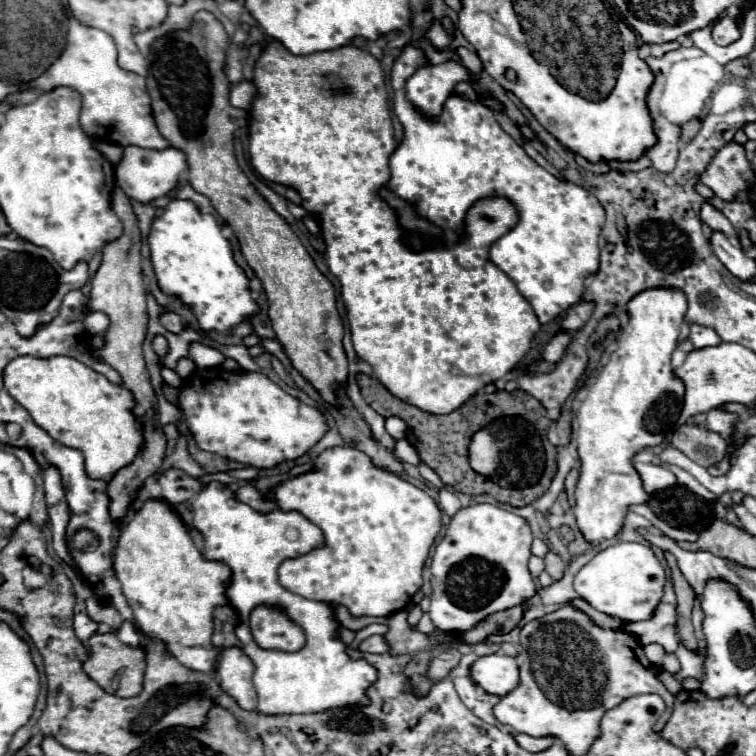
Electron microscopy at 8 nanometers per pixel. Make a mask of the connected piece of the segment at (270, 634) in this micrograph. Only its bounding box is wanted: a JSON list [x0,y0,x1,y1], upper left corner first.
[250,606,304,652]

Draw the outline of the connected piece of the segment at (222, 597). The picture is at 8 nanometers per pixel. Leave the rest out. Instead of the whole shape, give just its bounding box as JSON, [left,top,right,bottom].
[114,500,256,710]

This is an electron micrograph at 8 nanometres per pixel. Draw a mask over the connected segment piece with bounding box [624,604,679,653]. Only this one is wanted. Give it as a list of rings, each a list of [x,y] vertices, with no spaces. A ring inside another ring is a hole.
[[[658,604],[654,616],[644,622],[624,624],[624,632],[632,634],[642,646],[646,644],[660,644],[668,653],[675,653],[678,648],[676,632],[676,607],[672,604]]]

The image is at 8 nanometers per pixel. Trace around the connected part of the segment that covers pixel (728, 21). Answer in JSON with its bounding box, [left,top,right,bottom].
[712,16,740,46]

